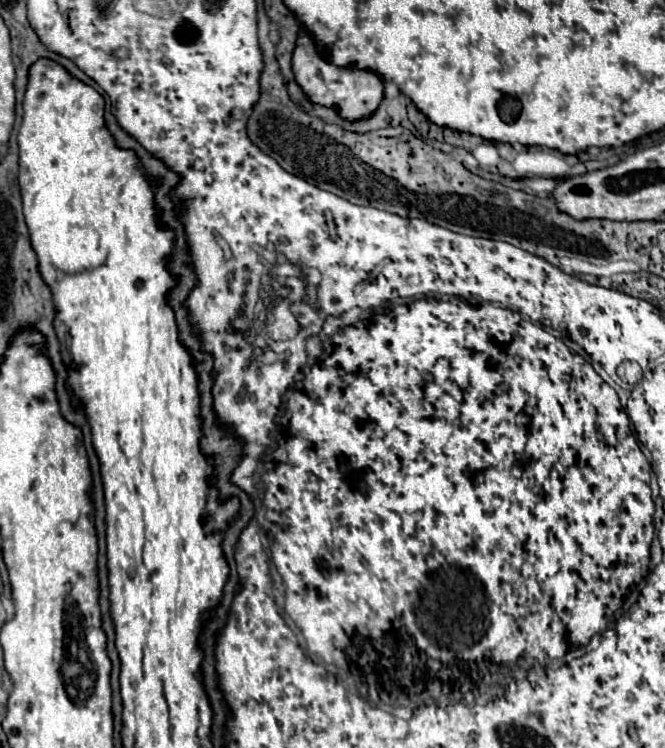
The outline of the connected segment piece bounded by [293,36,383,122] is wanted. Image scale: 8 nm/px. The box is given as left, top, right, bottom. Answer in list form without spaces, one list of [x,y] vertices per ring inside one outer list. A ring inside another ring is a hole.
[[[303,36],[297,42],[297,48],[293,52],[293,74],[297,84],[313,104],[335,108],[339,116],[347,122],[369,118],[383,100],[383,82],[375,72],[359,70],[353,66],[345,66],[345,68],[333,66],[323,58],[311,36]]]

